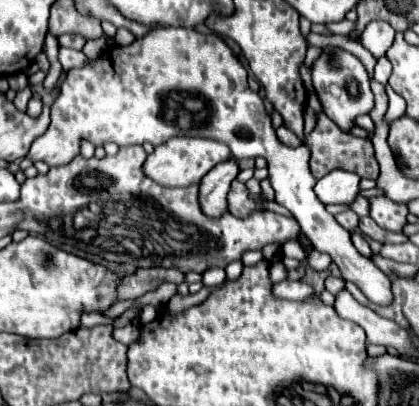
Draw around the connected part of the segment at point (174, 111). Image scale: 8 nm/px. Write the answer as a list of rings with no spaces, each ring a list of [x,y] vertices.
[[[160,28],[152,30],[144,38],[134,40],[130,46],[114,46],[106,50],[100,58],[90,60],[84,68],[72,68],[66,72],[58,96],[52,104],[52,122],[48,130],[34,140],[26,158],[36,162],[44,160],[48,166],[60,166],[70,162],[78,150],[80,140],[88,138],[94,146],[102,146],[104,142],[116,142],[118,146],[144,144],[150,142],[160,146],[174,136],[186,138],[208,138],[216,142],[224,142],[230,146],[230,152],[236,160],[242,158],[266,158],[270,182],[276,192],[276,202],[290,210],[298,220],[304,236],[312,242],[318,252],[326,252],[338,264],[344,282],[354,282],[372,302],[388,304],[392,300],[390,278],[366,256],[362,256],[350,238],[350,232],[342,228],[332,214],[324,208],[324,204],[314,194],[316,178],[310,172],[310,150],[302,144],[298,148],[284,146],[272,128],[272,120],[264,108],[264,100],[248,88],[248,72],[242,62],[232,54],[230,46],[214,34],[202,34],[188,28]]]

